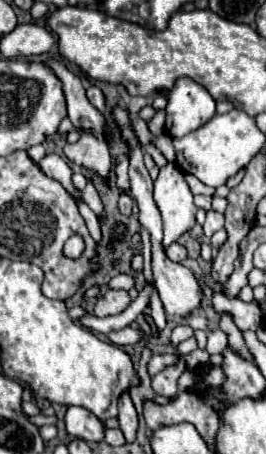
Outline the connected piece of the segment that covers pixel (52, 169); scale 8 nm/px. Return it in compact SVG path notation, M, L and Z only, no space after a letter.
M46 155L38 165L40 165L40 169L42 169L48 177L60 181L62 187L64 187L68 193L72 193L74 197L80 197L80 191L74 189L72 183L70 183L72 171L70 171L70 167L66 165L66 161L64 161L62 157L58 157L58 155Z

